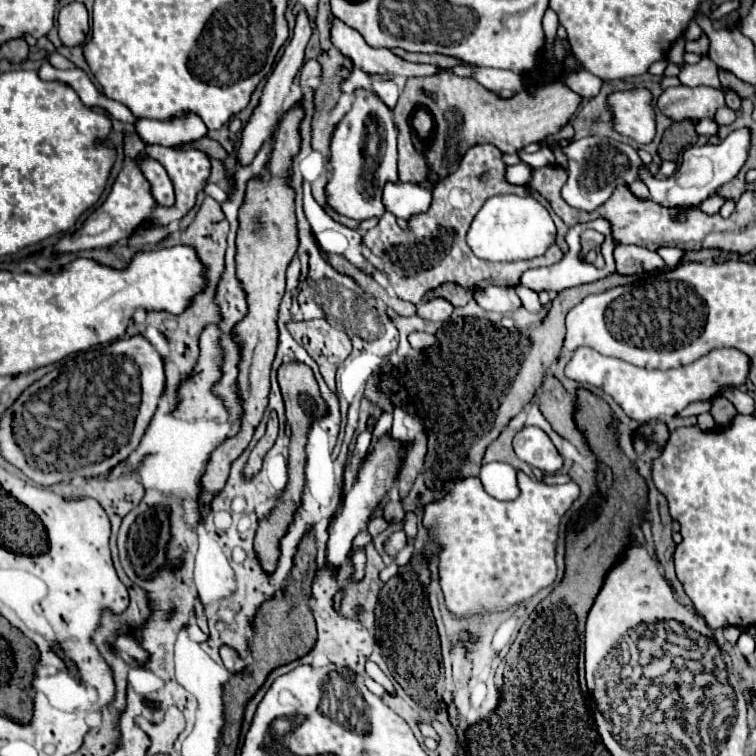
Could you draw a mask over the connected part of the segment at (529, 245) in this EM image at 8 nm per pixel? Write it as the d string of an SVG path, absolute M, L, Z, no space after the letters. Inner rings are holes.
M498 194L488 198L480 212L474 216L466 240L472 252L482 260L490 262L532 260L544 256L546 250L556 242L556 224L550 212L534 196Z

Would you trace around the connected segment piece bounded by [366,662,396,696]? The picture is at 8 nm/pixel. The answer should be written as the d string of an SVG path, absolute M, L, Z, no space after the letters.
M368 662L368 664L366 664L366 674L368 674L372 680L376 680L376 682L378 682L390 696L396 696L396 688L394 688L394 684L390 682L390 678L388 678L388 676L386 676L374 662Z

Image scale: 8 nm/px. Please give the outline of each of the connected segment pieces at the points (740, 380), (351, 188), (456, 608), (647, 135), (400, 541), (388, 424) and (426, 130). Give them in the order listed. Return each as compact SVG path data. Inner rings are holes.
M584 346L574 352L572 360L566 366L566 376L570 380L576 380L578 384L592 384L604 390L604 394L612 396L622 406L628 418L644 424L650 422L650 418L676 416L692 402L710 400L718 396L722 386L744 384L748 376L748 368L750 368L750 360L740 350L712 350L688 366L662 372L662 370L638 368L624 360L602 356L594 348Z
M356 90L356 100L350 108L350 112L340 120L336 132L334 132L334 138L332 138L332 148L330 148L330 164L332 164L332 178L326 186L326 198L328 198L328 204L348 216L348 218L354 218L354 220L368 220L372 216L382 216L384 214L384 204L380 200L380 192L384 188L384 184L388 180L398 180L398 170L396 170L396 138L398 138L398 132L394 128L394 122L392 122L392 112L380 102L376 100L372 94L368 94L366 90ZM374 120L378 128L382 128L380 132L380 144L378 144L378 152L376 156L372 158L368 152L366 152L366 134L368 134L368 122Z
M518 472L520 496L510 502L500 502L486 494L480 478L468 478L454 484L452 492L430 506L426 506L424 526L438 536L444 550L440 552L440 586L444 590L446 606L452 614L468 616L480 610L506 610L534 596L538 590L550 586L556 578L556 538L558 522L564 512L580 494L576 482L568 484L544 484L530 480L524 472Z
M634 88L624 92L612 92L608 96L612 110L612 126L618 134L638 142L650 144L656 136L656 106L652 104L652 92L646 88Z
M398 530L394 534L390 534L390 538L384 542L384 550L388 556L392 556L392 560L396 560L396 554L406 546L406 532Z
M382 412L380 420L378 420L376 428L374 428L374 436L378 438L378 436L382 436L384 432L388 432L390 428L392 428L392 414L390 414L390 412Z
M418 110L418 112L414 114L414 118L412 118L412 126L414 126L414 130L418 132L418 136L420 136L422 140L428 140L430 134L432 134L432 128L434 128L432 116L430 116L426 110Z

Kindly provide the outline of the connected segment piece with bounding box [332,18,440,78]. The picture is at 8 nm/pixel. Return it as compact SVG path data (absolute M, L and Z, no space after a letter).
M332 20L332 42L340 52L352 60L352 64L372 76L384 74L400 74L400 76L432 76L440 72L438 66L432 64L412 64L394 56L388 48L372 48L364 42L364 38L352 30L344 28L340 20Z

